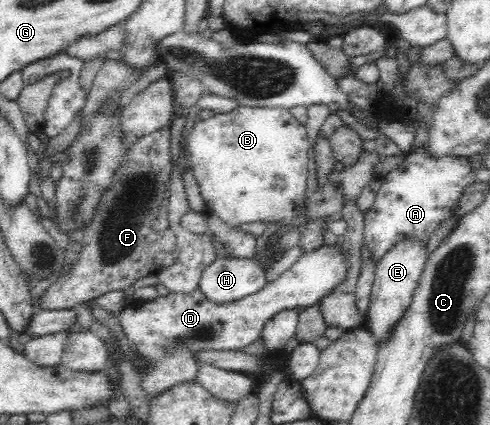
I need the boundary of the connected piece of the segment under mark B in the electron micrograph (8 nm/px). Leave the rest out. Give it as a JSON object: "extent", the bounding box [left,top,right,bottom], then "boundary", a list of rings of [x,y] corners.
{"extent":[187,104,312,230],"boundary":[[[240,104],[234,111],[218,113],[211,119],[196,120],[188,135],[187,156],[190,170],[200,187],[207,212],[231,226],[252,222],[285,221],[280,227],[287,230],[298,219],[307,185],[308,160],[312,148],[306,127],[288,109],[279,107],[250,107]]]}

